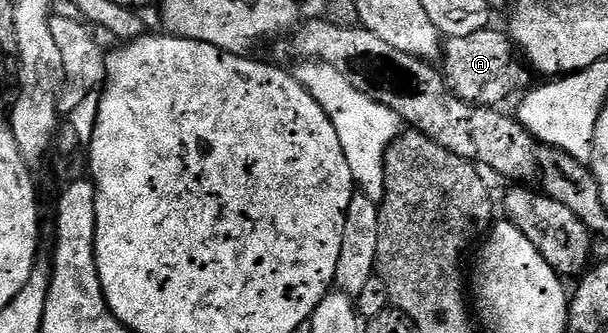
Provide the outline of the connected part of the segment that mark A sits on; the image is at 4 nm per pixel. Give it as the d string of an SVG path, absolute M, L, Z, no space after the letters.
M494 29L472 32L468 36L447 37L441 49L440 71L446 88L473 106L501 107L501 102L512 97L522 86L523 67L516 57L515 47L503 31L501 34Z

